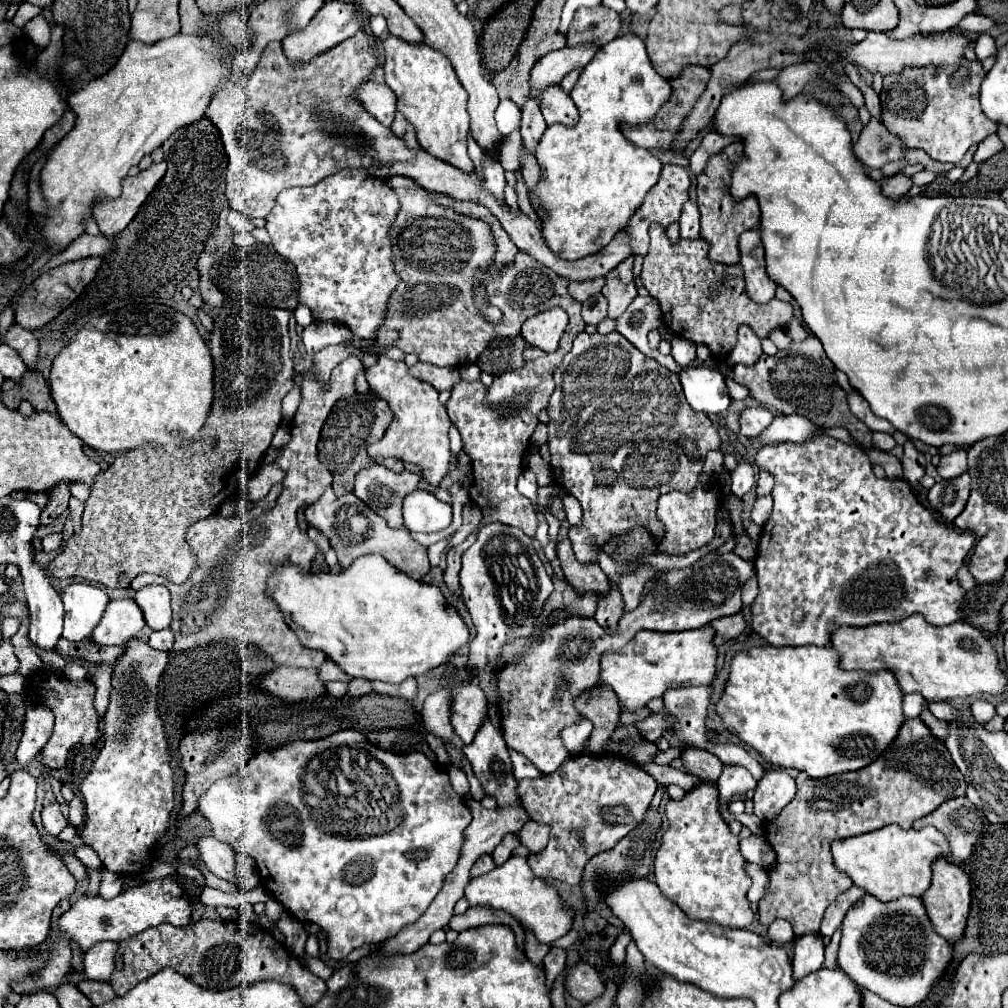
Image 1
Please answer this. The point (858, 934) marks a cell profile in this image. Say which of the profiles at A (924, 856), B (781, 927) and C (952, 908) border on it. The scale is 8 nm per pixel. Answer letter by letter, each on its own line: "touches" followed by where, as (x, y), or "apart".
A: touches (893, 898)
B: apart
C: touches (932, 923)

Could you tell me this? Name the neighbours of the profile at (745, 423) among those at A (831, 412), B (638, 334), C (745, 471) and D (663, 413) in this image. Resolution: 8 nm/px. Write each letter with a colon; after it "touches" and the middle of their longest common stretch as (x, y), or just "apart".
A: touches (769, 408)
B: apart
C: apart
D: apart

